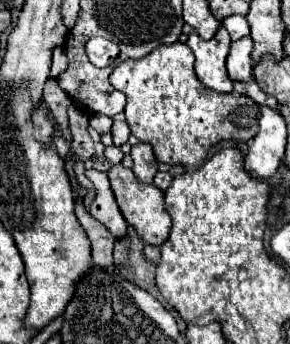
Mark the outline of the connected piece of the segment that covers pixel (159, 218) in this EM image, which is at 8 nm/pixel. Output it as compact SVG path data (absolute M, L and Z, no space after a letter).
M113 164L109 168L107 176L109 176L109 182L111 182L111 190L115 194L115 200L119 204L119 210L121 210L123 218L127 220L127 224L147 244L161 246L167 240L169 228L171 228L171 216L169 216L169 212L165 210L165 204L163 204L163 192L155 184L141 184L135 178L135 174L131 172L131 168L125 168L121 164Z

